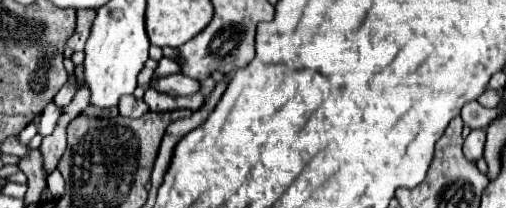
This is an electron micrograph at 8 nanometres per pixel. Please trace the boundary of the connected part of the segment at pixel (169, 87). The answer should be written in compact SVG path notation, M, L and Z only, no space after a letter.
M167 75L167 77L153 79L149 87L157 89L159 93L167 93L167 95L193 95L199 91L199 81L187 75Z

